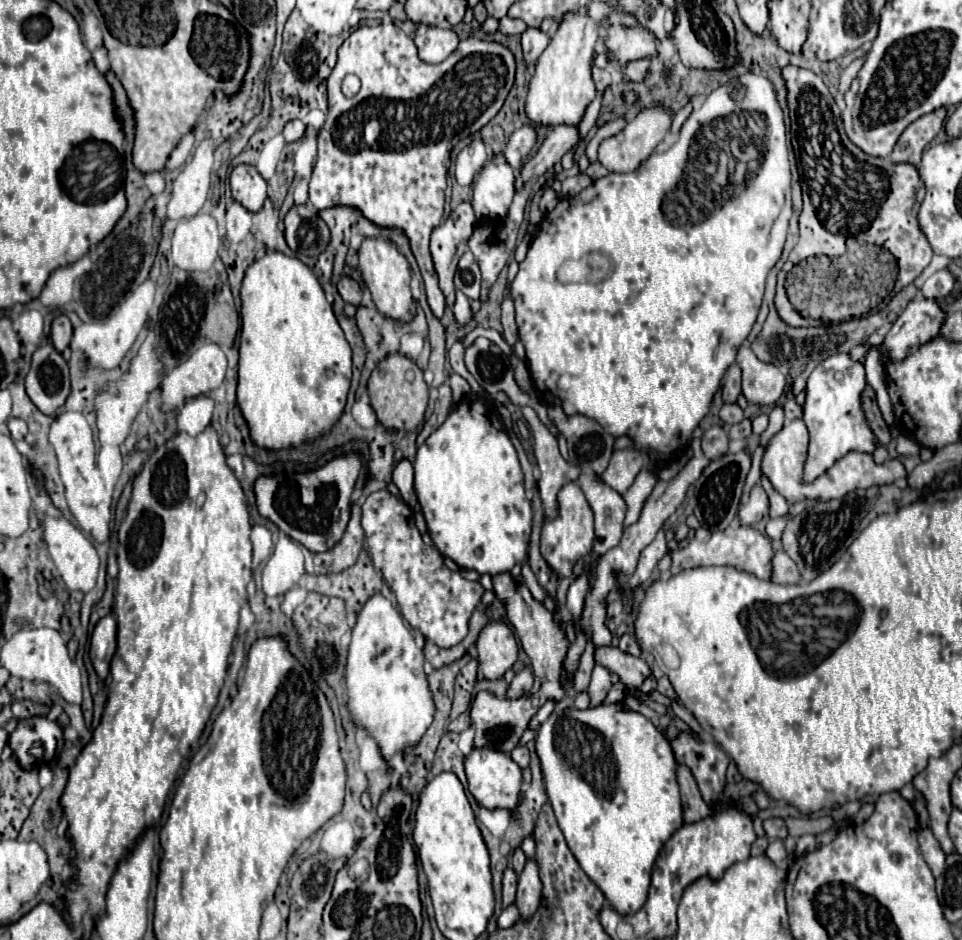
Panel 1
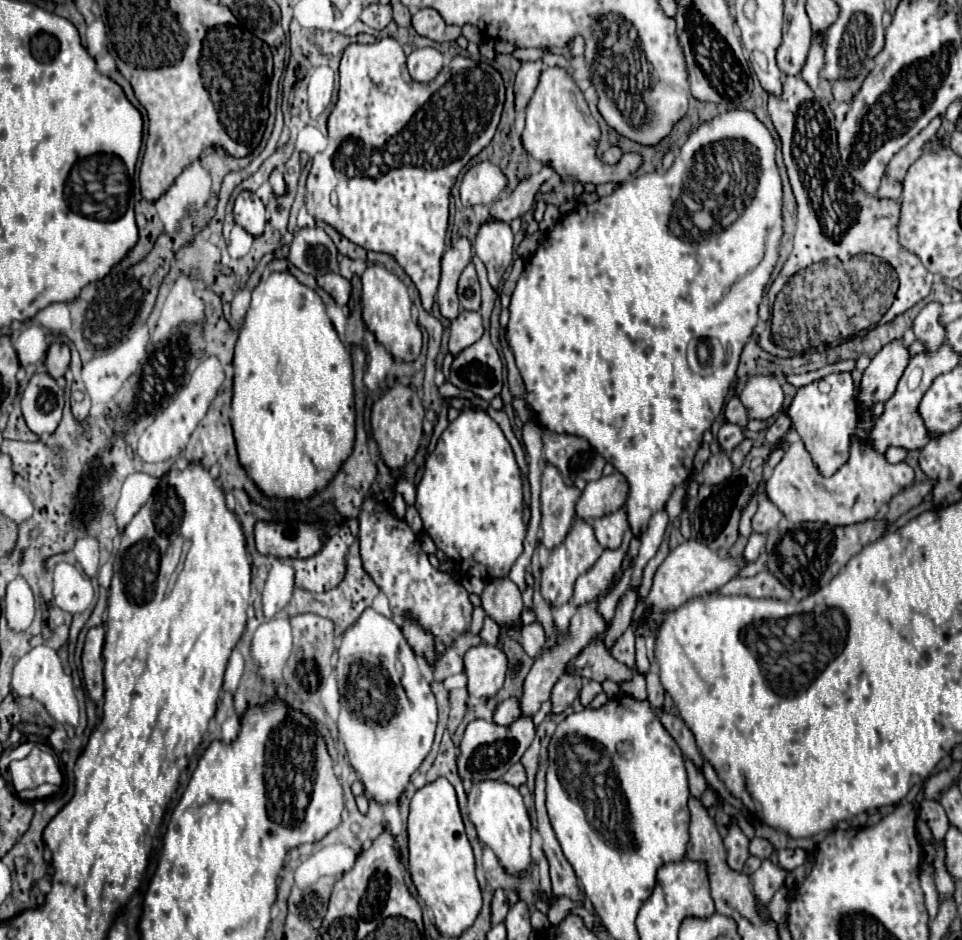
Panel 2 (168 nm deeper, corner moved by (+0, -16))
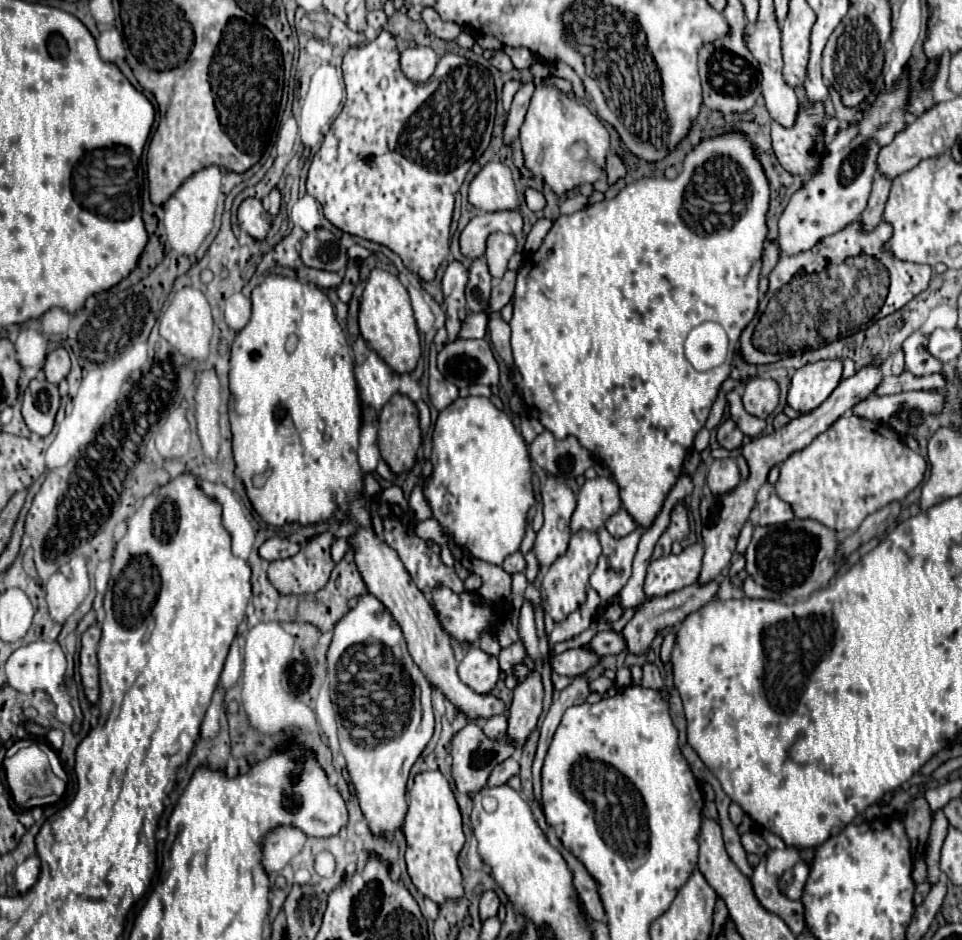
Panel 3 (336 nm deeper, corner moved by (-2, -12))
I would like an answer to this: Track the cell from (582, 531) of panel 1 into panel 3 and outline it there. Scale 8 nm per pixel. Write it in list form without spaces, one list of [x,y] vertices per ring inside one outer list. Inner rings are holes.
[[[576,532],[570,538],[570,546],[566,550],[564,556],[560,556],[546,572],[544,580],[542,580],[542,588],[546,592],[546,602],[550,606],[548,614],[554,622],[562,622],[568,618],[568,614],[572,614],[574,610],[578,610],[584,602],[586,602],[586,586],[588,586],[588,578],[596,568],[598,556],[600,556],[602,548],[598,544],[598,536],[596,532]]]

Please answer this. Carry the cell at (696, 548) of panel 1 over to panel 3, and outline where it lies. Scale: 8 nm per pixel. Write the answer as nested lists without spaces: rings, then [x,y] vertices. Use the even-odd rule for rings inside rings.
[[[694,544],[684,548],[680,554],[670,554],[648,564],[644,592],[648,598],[666,596],[668,592],[682,590],[684,586],[696,584],[702,568],[704,548]]]

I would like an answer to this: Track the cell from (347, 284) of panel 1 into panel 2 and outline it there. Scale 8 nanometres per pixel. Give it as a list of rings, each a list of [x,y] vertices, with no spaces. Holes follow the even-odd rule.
[[[324,274],[318,276],[318,286],[324,288],[340,306],[348,304],[350,300],[350,282],[340,274]]]

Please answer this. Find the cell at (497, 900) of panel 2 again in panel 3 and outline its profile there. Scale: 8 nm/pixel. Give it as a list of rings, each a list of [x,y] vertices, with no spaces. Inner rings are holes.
[[[484,892],[482,898],[480,898],[480,918],[486,920],[490,916],[496,916],[498,912],[498,906],[500,906],[500,900],[496,896],[496,892]]]

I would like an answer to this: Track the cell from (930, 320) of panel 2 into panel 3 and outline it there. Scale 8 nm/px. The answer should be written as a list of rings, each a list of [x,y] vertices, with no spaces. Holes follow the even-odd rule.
[[[918,330],[912,336],[908,336],[902,344],[906,370],[918,378],[940,372],[940,368],[942,368],[942,362],[934,360],[934,356],[930,356],[930,352],[926,352],[926,340],[928,340],[928,336]]]

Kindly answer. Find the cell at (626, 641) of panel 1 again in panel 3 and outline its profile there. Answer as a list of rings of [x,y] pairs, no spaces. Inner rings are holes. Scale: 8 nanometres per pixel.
[[[606,630],[606,632],[598,632],[584,648],[592,650],[598,656],[606,656],[606,654],[622,652],[626,644],[622,644],[622,636],[618,636],[616,630]]]

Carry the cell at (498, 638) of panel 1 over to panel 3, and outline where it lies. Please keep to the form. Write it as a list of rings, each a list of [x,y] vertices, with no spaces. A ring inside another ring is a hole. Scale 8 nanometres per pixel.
[[[470,646],[464,660],[458,666],[458,676],[478,694],[488,694],[498,682],[500,666],[498,658],[488,656],[478,646]]]

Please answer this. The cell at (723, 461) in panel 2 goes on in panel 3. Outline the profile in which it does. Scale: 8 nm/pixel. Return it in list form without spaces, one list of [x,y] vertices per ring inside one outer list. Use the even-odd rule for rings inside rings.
[[[722,458],[712,462],[706,476],[706,484],[712,490],[712,494],[726,494],[734,490],[738,482],[740,482],[740,472],[734,458]]]

